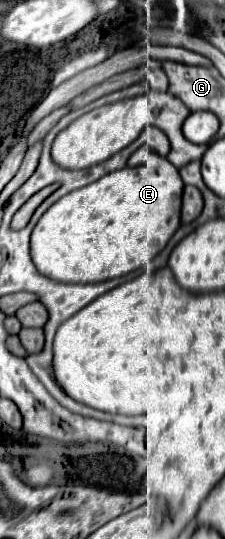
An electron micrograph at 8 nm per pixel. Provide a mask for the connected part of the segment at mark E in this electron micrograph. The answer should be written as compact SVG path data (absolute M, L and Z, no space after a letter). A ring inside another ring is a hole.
M156 156L154 162L114 170L100 180L72 190L70 194L56 200L44 216L38 220L32 232L32 260L40 274L68 284L86 284L86 282L104 282L110 278L124 276L148 264L172 238L180 226L180 204L182 204L184 182L178 174L178 168L168 162L168 158Z

